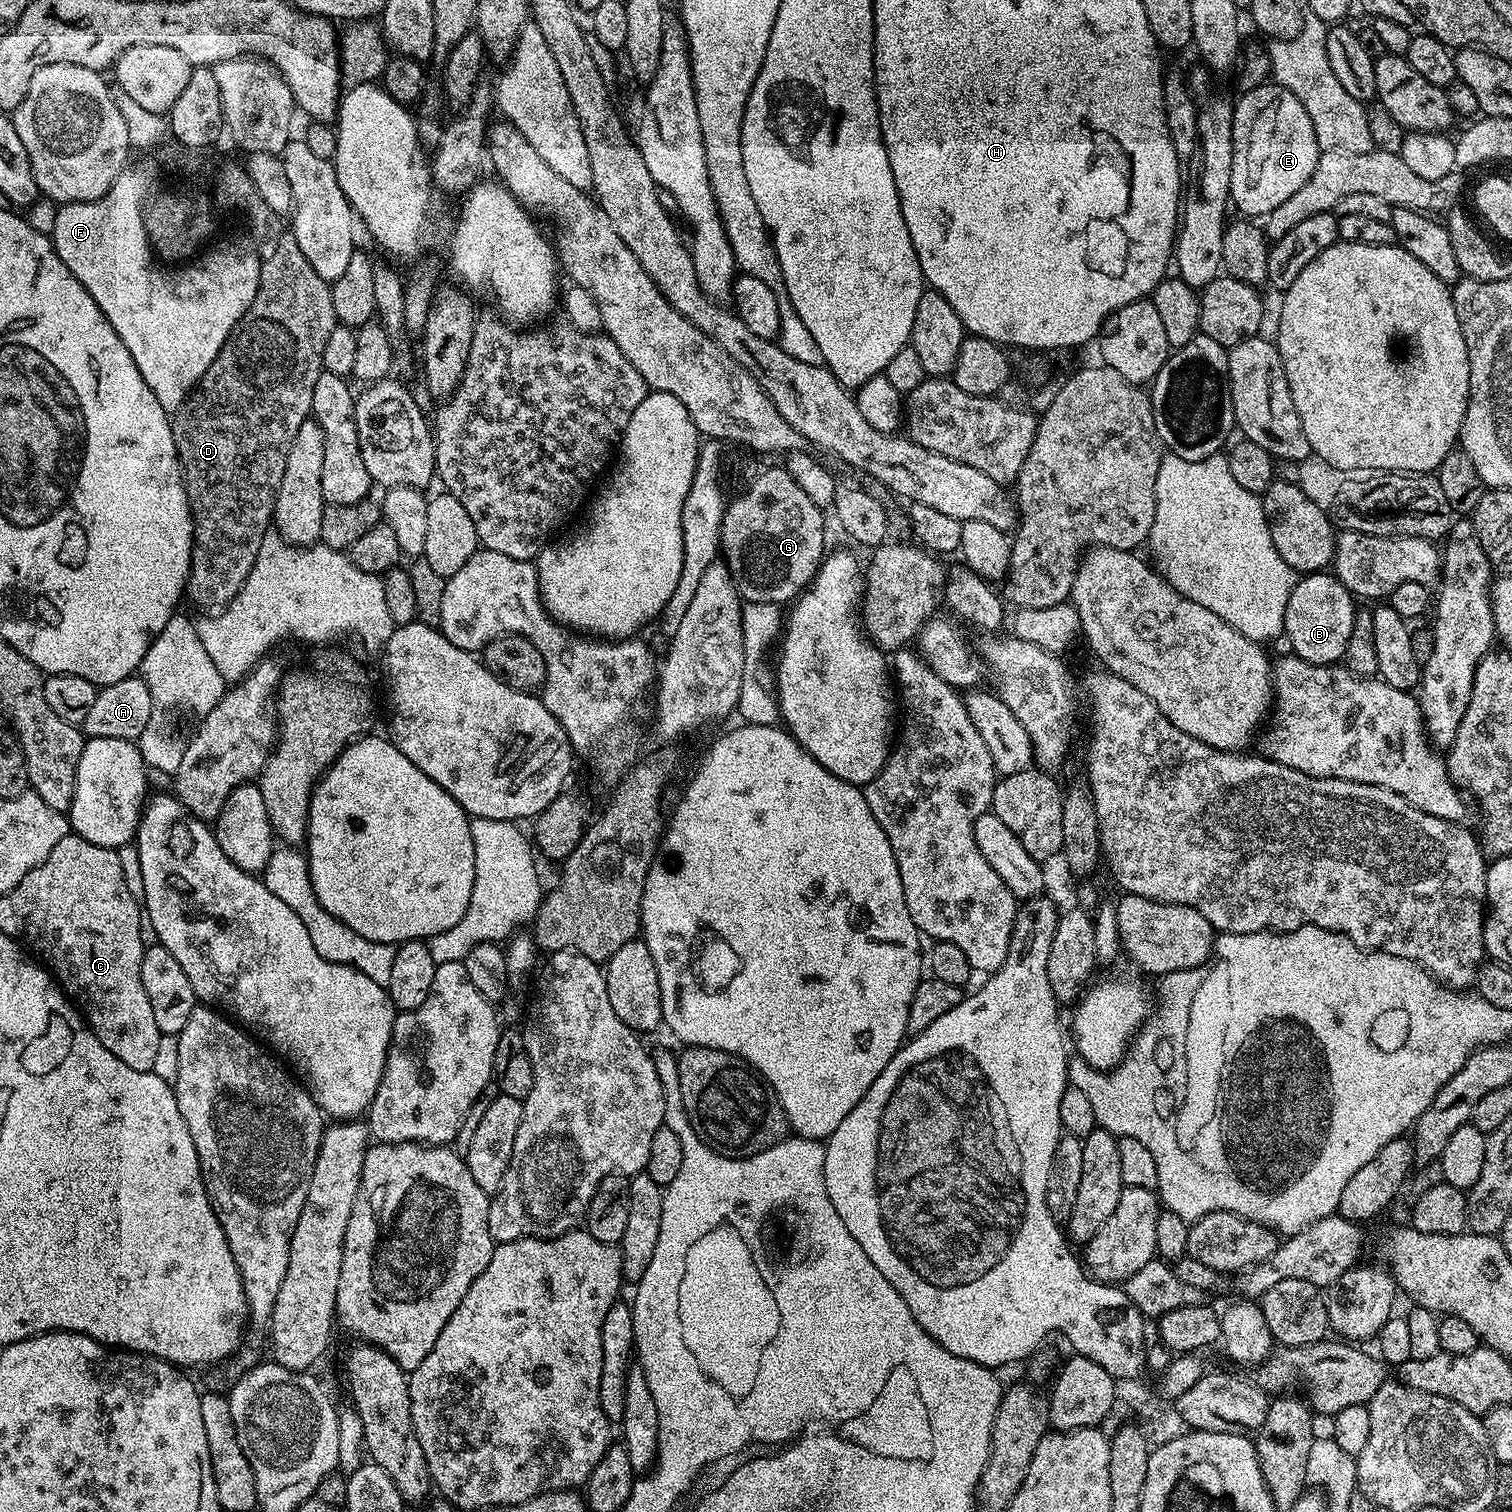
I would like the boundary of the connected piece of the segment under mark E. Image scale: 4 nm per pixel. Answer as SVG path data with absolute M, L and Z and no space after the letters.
M1265 82L1247 89L1249 92L1239 101L1235 101L1232 109L1232 141L1234 142L1234 158L1230 174L1230 197L1237 213L1248 218L1263 218L1274 206L1282 206L1290 194L1297 192L1314 174L1320 157L1318 138L1314 134L1314 122L1310 122L1310 114L1306 114L1306 106L1290 94L1290 90L1275 82Z

